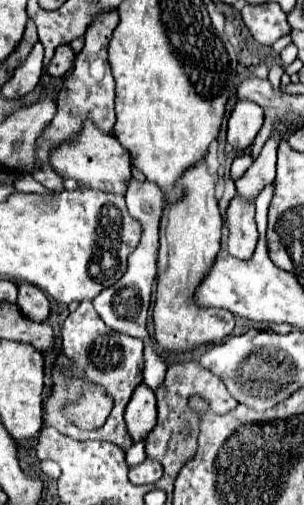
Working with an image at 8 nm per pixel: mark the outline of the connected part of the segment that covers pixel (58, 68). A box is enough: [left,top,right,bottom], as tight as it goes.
[48,46,74,78]

